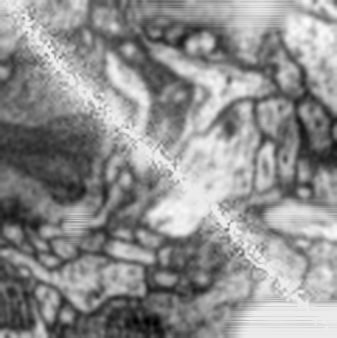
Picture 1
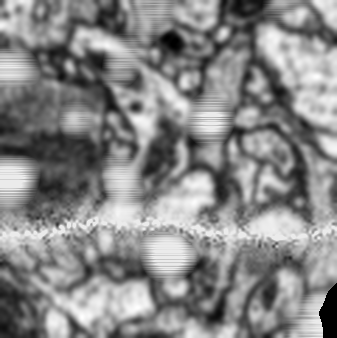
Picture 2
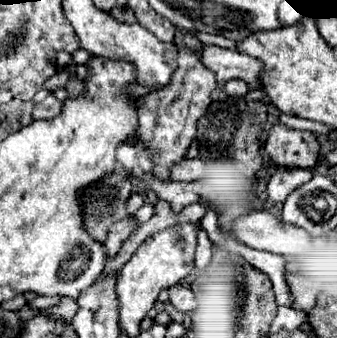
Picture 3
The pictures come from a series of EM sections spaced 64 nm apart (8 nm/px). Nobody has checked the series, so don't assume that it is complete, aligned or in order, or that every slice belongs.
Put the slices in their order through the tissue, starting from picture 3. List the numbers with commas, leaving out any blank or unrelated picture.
3, 2, 1

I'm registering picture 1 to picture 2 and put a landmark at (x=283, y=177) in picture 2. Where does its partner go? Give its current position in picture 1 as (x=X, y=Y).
(x=282, y=163)

